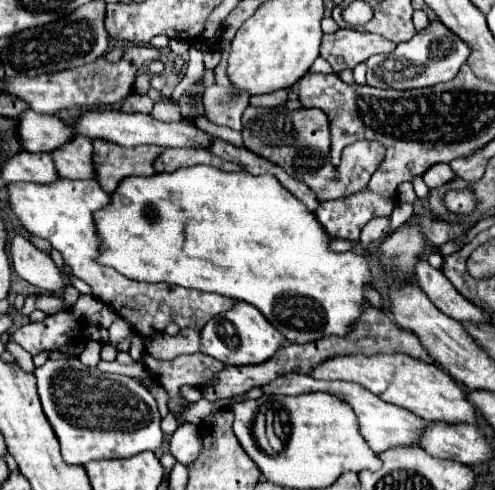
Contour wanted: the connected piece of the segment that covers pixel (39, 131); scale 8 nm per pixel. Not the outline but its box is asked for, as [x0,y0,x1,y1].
[18,110,74,152]

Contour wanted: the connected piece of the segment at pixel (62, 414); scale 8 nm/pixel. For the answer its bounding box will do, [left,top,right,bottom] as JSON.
[34,360,164,466]

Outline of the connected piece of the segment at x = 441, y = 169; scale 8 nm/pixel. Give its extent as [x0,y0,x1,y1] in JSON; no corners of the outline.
[424,162,454,188]

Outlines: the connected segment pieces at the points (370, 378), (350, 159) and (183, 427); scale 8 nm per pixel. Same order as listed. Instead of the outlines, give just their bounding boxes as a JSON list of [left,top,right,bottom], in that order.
[[314,354,476,424],[242,106,384,202],[170,422,202,464]]

